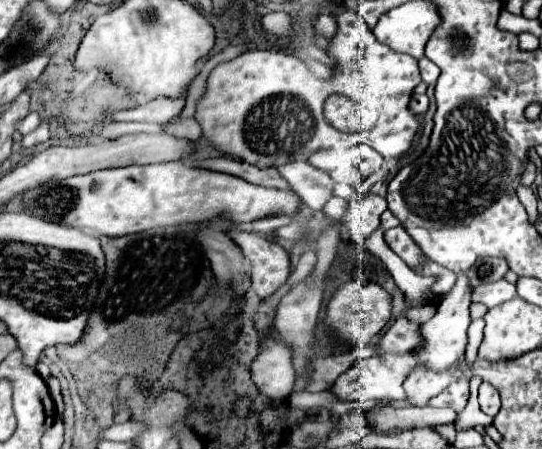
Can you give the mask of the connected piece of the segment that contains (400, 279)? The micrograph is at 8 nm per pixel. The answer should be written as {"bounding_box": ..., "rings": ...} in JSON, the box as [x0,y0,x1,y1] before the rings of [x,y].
{"bounding_box":[366,211,446,307],"rings":[[[384,211],[382,215],[382,229],[372,233],[366,241],[366,249],[370,253],[374,253],[374,257],[378,257],[390,271],[390,275],[394,277],[398,289],[404,293],[408,303],[414,303],[414,307],[426,307],[426,305],[438,305],[446,295],[436,295],[430,291],[430,279],[424,275],[414,273],[412,269],[408,269],[408,265],[386,245],[382,233],[386,229],[400,226],[401,222],[394,217],[390,211]]]}

